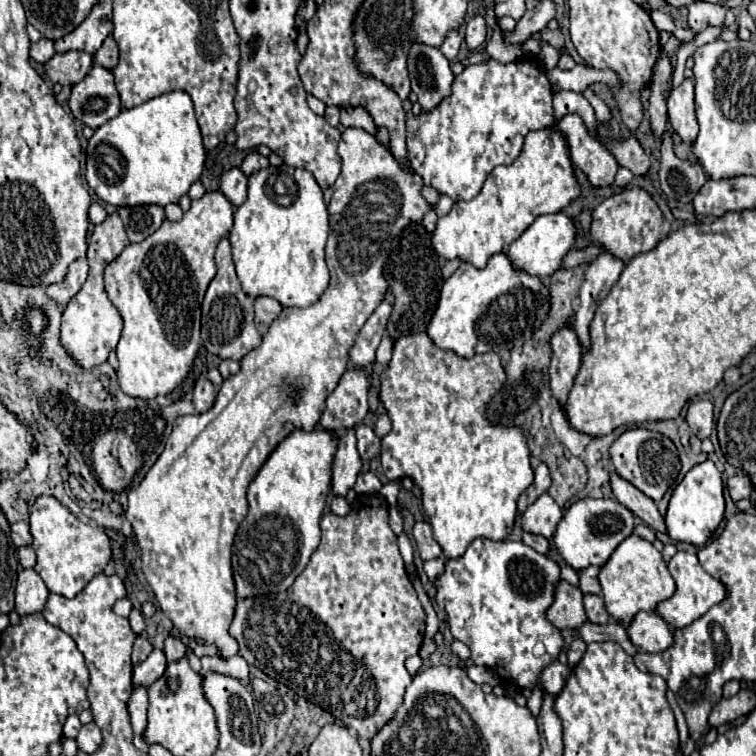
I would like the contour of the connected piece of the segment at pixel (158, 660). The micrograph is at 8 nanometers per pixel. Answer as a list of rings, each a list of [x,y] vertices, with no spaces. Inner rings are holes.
[[[153,650],[143,664],[135,666],[133,684],[151,686],[157,678],[163,676],[163,672],[165,672],[165,654],[163,654],[163,650]]]

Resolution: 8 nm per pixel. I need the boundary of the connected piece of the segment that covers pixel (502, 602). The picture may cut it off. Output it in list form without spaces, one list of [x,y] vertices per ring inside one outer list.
[[[477,538],[471,542],[463,558],[445,562],[445,574],[437,582],[437,602],[445,608],[449,628],[455,640],[469,646],[477,666],[487,666],[505,680],[513,680],[521,688],[533,688],[541,670],[557,658],[563,648],[561,632],[547,622],[543,610],[551,606],[551,590],[559,580],[559,564],[535,552],[523,542],[491,542]]]

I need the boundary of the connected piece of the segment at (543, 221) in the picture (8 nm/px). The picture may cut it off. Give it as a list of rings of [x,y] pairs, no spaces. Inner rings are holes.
[[[563,212],[545,214],[545,216],[539,216],[539,218],[521,234],[521,238],[517,238],[517,240],[509,246],[507,258],[511,260],[511,266],[513,266],[517,272],[525,272],[525,274],[539,276],[539,278],[553,276],[553,274],[559,270],[561,260],[563,260],[563,256],[569,252],[573,240],[575,240],[575,226],[573,226],[573,222],[571,222]]]

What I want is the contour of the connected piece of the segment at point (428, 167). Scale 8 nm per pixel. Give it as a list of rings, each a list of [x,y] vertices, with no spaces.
[[[521,58],[507,66],[495,60],[489,60],[485,64],[469,64],[455,78],[453,94],[451,98],[447,98],[447,102],[443,102],[443,106],[439,106],[439,110],[431,110],[431,114],[421,112],[419,116],[413,116],[411,112],[407,114],[407,152],[411,166],[423,178],[425,186],[447,194],[455,202],[471,200],[481,192],[485,176],[495,166],[509,166],[515,162],[529,132],[543,130],[555,124],[551,100],[551,84],[535,58]]]

